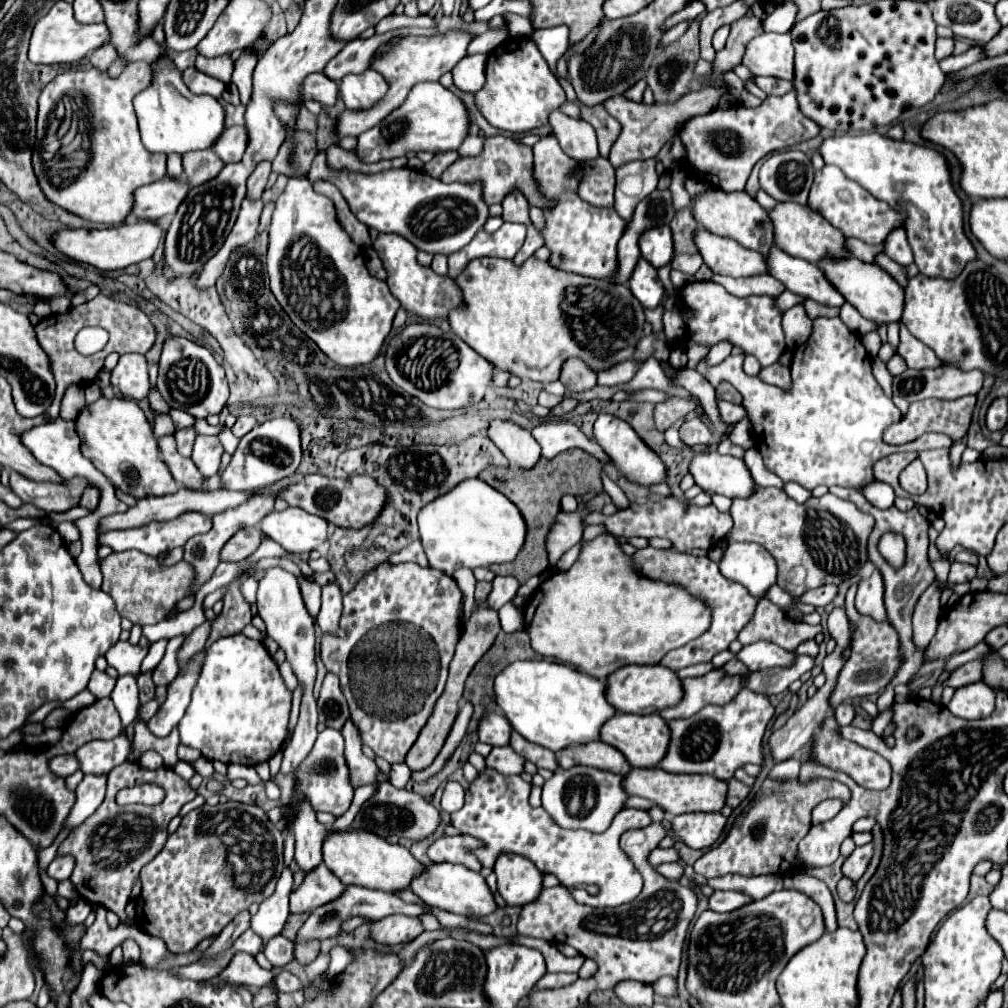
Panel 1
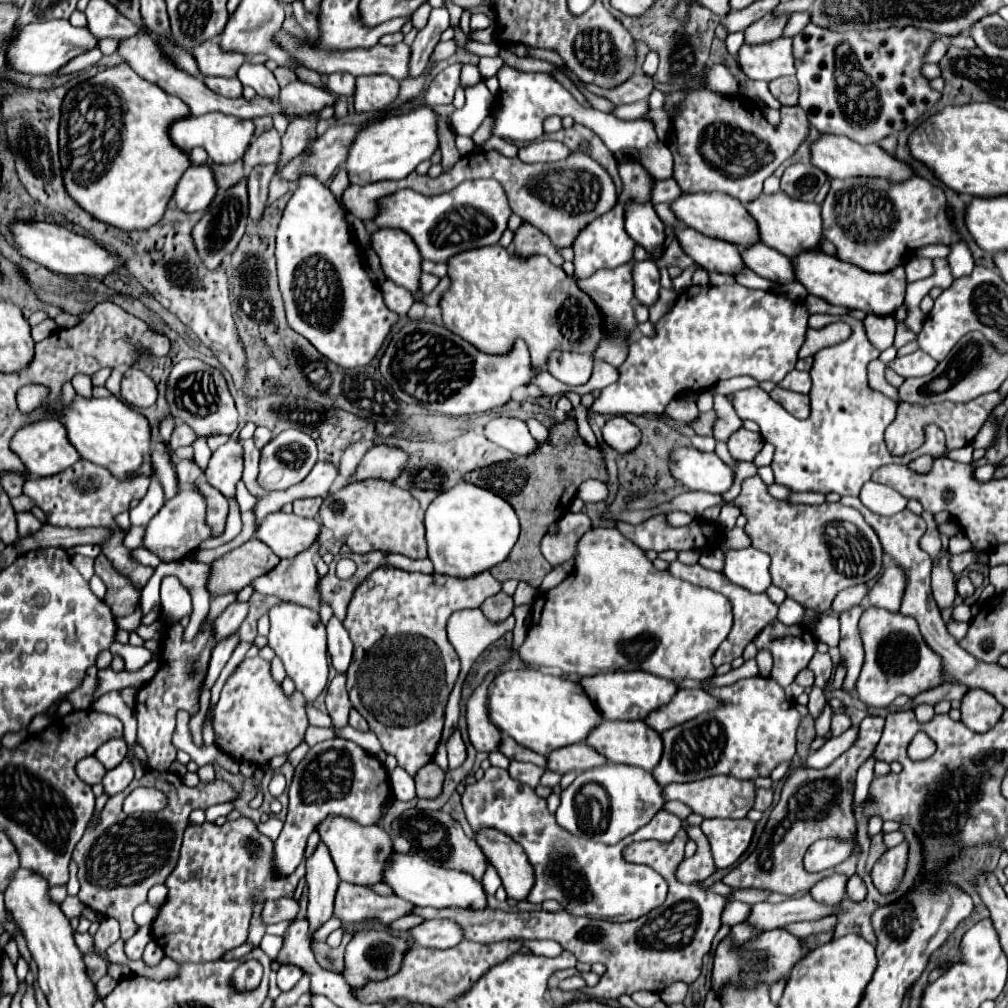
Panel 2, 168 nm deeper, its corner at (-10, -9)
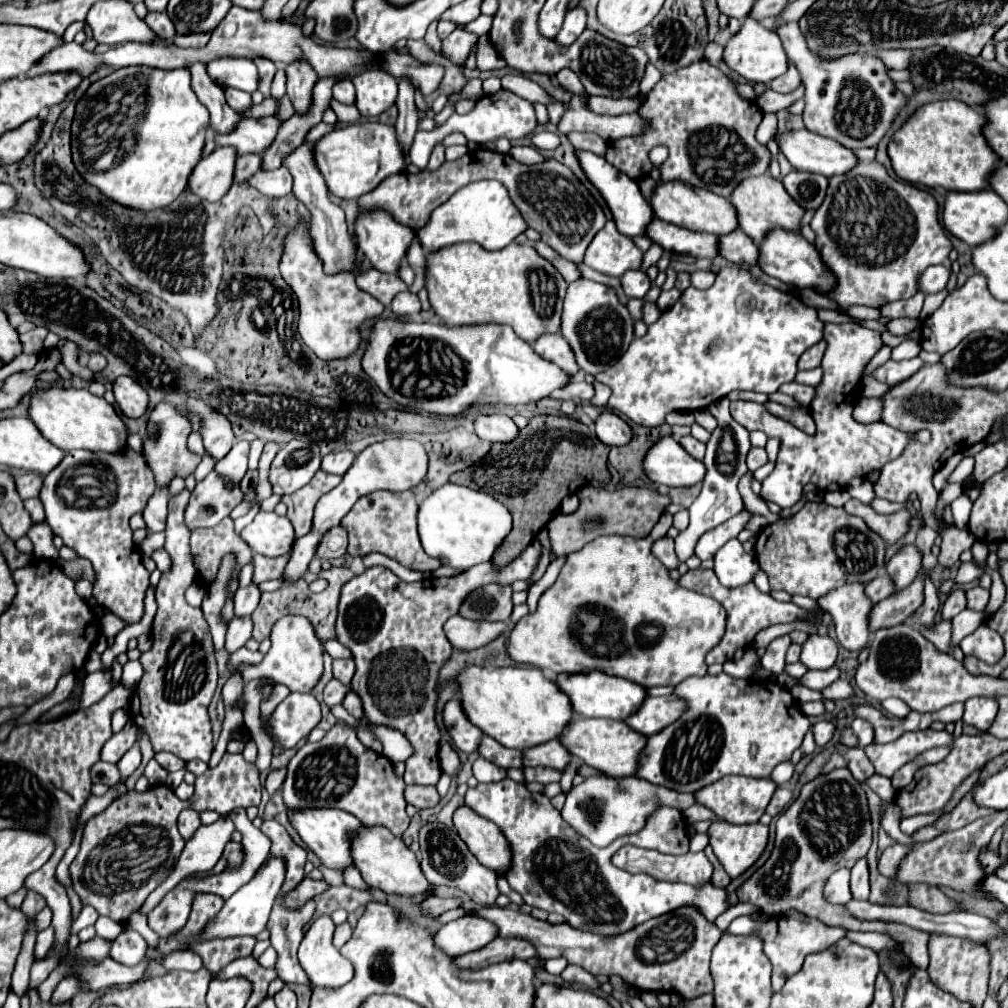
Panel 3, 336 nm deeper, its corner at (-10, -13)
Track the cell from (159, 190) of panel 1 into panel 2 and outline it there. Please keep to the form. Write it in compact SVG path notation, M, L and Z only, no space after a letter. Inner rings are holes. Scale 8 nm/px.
M209 163L191 165L181 177L181 181L173 193L171 205L185 213L203 211L209 207L215 193L217 193L217 185L215 185Z

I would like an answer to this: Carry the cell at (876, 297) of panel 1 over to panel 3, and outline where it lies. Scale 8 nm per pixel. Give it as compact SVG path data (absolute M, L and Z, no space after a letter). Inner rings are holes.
M773 229L771 233L767 233L765 241L761 241L759 249L761 249L761 257L757 259L757 265L769 277L781 279L783 283L795 285L799 289L813 287L813 289L829 291L829 289L835 287L835 277L823 265L817 249L805 237L801 237L799 233L787 233L785 229Z

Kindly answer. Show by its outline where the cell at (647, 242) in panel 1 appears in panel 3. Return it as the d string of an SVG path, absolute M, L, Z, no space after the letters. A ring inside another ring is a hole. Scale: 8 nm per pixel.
M575 149L577 161L583 169L583 173L587 175L589 183L601 193L601 197L605 199L607 207L613 213L613 221L617 225L617 229L627 235L627 237L635 237L635 235L645 235L645 229L649 225L649 221L653 219L653 209L647 203L647 199L641 195L637 181L629 179L625 173L621 173L619 169L615 169L613 165L609 165L603 157L591 153L591 151L583 151L583 149Z

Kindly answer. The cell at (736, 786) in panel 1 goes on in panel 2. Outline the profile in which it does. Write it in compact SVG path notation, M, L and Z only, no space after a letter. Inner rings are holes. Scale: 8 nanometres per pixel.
M757 789L755 791L755 805L753 809L759 809L759 811L765 811L773 801L773 791L771 789Z

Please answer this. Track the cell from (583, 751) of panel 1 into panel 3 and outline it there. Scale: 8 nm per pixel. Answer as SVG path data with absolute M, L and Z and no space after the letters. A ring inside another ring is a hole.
M547 741L545 745L537 745L533 749L523 751L523 767L553 767L563 771L565 765L571 761L569 751L559 745L559 741Z

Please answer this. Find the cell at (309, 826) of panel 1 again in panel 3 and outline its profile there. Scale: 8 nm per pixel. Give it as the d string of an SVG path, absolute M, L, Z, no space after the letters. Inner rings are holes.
M319 917L311 923L299 947L299 963L309 977L309 987L341 987L353 977L353 965L333 947L335 923Z

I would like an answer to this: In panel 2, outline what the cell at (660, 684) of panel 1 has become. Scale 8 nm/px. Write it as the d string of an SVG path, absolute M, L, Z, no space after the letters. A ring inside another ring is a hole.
M633 671L633 673L605 673L599 677L585 677L581 679L581 685L585 689L585 693L589 695L589 699L595 703L595 707L599 709L599 713L603 715L603 719L645 719L649 713L657 711L657 707L667 705L667 701L671 697L675 697L677 693L677 685L675 681L669 679L661 679L657 675L651 673L641 673L641 671Z

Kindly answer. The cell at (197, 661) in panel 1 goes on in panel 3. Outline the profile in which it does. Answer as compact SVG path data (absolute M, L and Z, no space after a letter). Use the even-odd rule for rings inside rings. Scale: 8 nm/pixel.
M235 617L227 629L227 641L225 641L227 653L233 653L235 649L243 647L251 637L251 629L253 629L251 617Z

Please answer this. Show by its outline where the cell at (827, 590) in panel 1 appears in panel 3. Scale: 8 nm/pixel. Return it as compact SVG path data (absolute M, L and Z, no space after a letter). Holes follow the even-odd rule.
M881 573L881 575L875 577L871 583L867 583L865 593L867 593L867 597L869 597L873 603L881 601L881 599L885 599L885 597L889 597L889 595L893 593L893 579L891 579L887 573Z

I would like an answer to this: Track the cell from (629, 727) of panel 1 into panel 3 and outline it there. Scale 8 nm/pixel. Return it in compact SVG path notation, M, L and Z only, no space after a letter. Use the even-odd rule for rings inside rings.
M573 717L571 725L565 727L565 733L557 739L569 753L577 759L581 759L585 765L591 765L605 775L611 777L631 777L637 769L637 759L641 749L645 747L645 737L641 737L637 731L629 729L623 721L609 721L609 719L585 719L585 717Z

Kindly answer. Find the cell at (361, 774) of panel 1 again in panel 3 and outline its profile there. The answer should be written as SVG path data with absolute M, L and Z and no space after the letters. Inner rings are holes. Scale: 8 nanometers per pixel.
M349 689L349 693L345 695L345 701L343 701L343 707L357 719L363 717L363 705L361 705L361 697L357 697L357 693L353 693Z

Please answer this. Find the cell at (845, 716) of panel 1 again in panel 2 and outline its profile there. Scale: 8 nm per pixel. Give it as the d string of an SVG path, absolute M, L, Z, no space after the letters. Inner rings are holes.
M835 711L833 719L831 719L831 733L833 733L833 735L841 735L841 733L845 733L849 727L851 727L849 715L843 713L843 711Z

